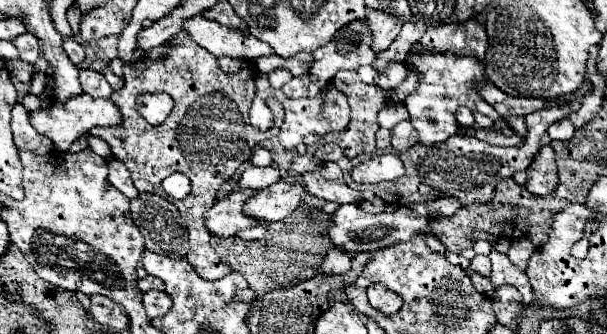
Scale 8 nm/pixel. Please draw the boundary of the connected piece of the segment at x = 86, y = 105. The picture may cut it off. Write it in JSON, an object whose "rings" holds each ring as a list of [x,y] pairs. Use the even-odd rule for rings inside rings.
{"rings":[[[79,94],[79,98],[69,98],[69,102],[49,102],[47,108],[39,108],[29,112],[31,126],[53,140],[55,148],[65,152],[69,146],[83,134],[89,132],[93,126],[115,126],[121,122],[121,114],[113,102],[105,102],[101,98],[93,98],[89,94]]]}

